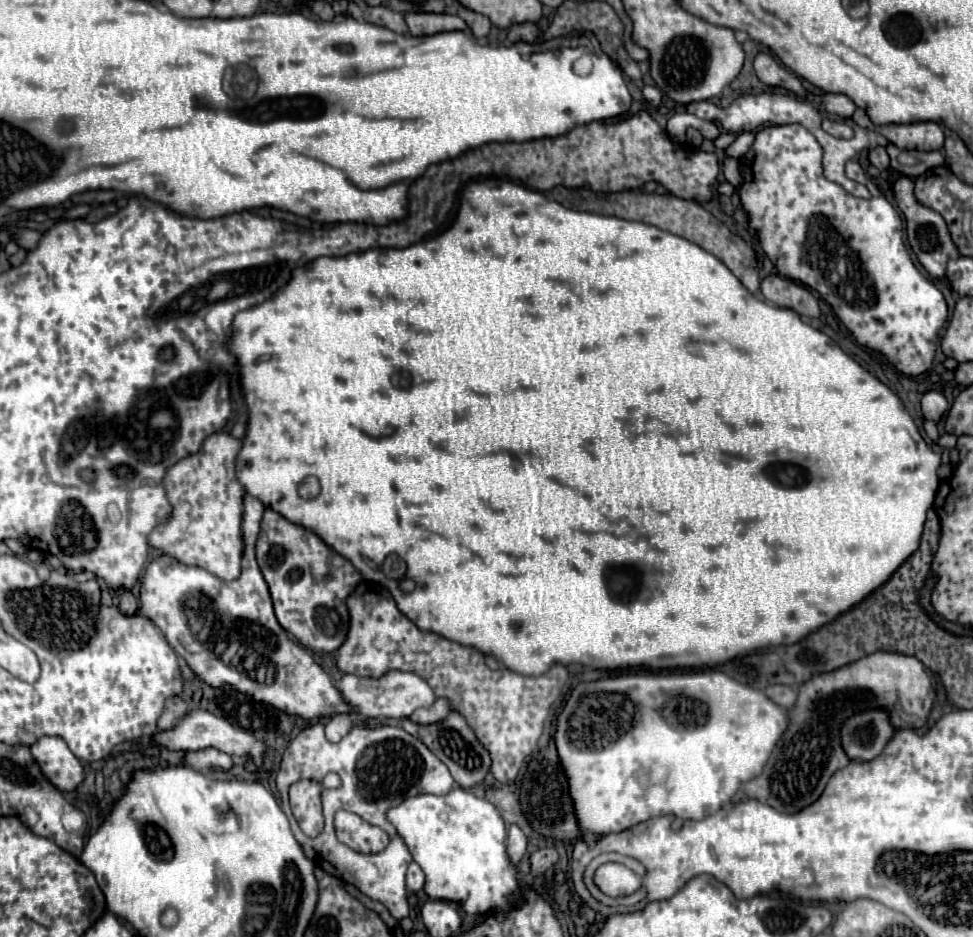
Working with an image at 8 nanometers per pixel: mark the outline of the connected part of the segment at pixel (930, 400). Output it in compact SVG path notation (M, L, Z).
M931 390L931 392L927 392L923 396L921 408L923 408L923 416L927 420L939 420L947 412L949 404L947 404L947 400L945 400L945 396L941 392L933 392Z

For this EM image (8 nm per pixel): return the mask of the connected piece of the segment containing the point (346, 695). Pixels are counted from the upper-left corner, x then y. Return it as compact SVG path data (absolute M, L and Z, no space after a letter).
M391 670L377 680L345 674L339 682L339 692L355 712L363 716L381 716L381 718L407 718L417 708L427 708L435 702L433 690L423 678L419 678L413 672L399 672L399 670Z

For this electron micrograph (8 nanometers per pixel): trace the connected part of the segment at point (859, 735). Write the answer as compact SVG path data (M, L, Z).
M867 710L845 722L841 742L851 760L871 760L885 748L893 732L895 728L889 724L885 712Z

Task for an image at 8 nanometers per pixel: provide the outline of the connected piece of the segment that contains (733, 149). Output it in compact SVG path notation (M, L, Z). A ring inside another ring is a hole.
M741 132L741 134L725 148L725 154L731 156L731 158L739 158L739 156L743 156L743 154L749 150L749 146L753 144L753 140L755 140L755 134L753 134L753 132Z

